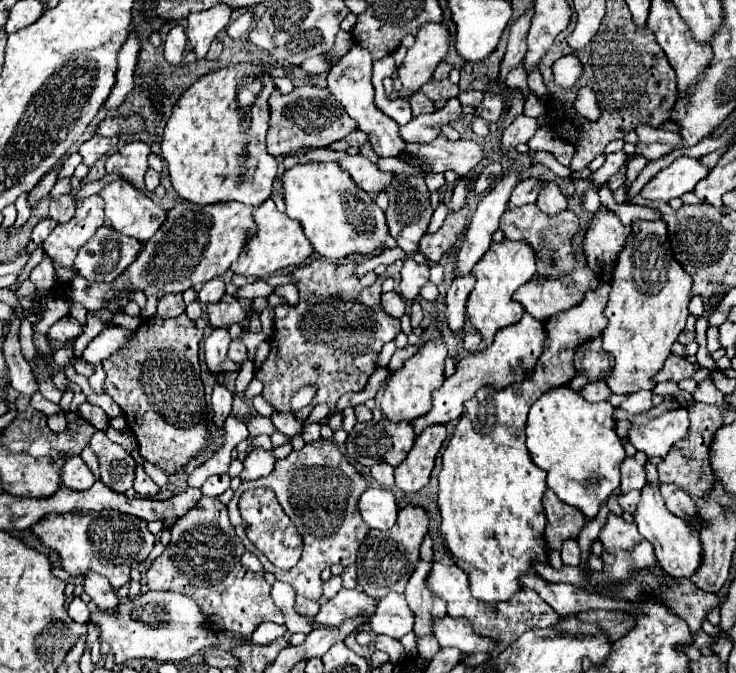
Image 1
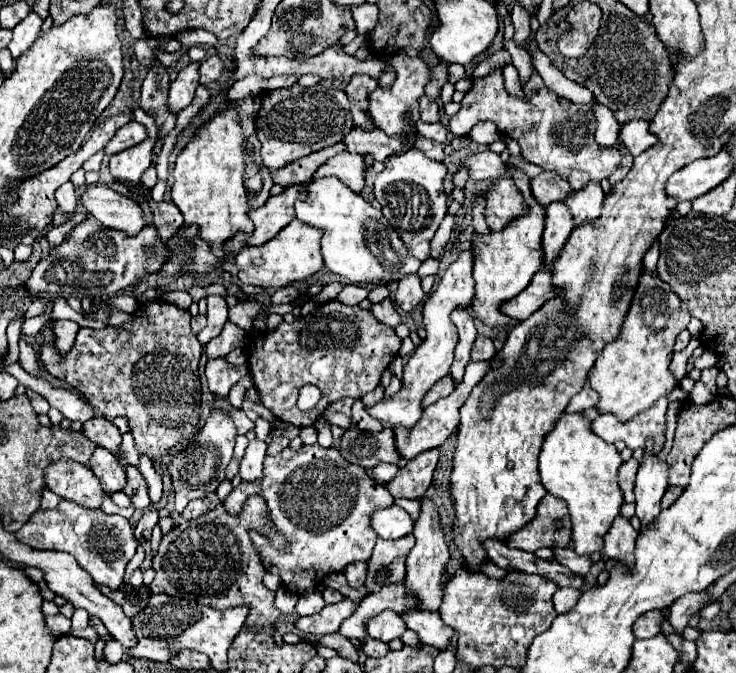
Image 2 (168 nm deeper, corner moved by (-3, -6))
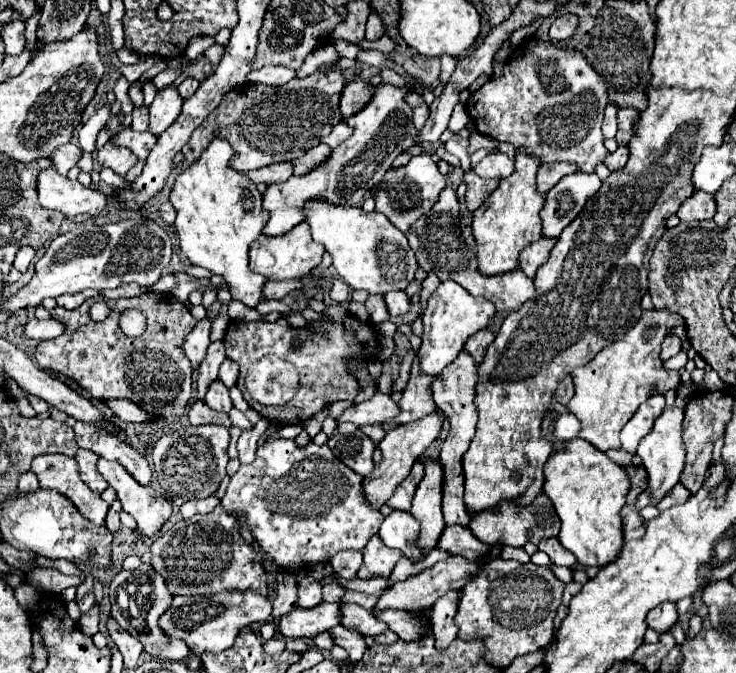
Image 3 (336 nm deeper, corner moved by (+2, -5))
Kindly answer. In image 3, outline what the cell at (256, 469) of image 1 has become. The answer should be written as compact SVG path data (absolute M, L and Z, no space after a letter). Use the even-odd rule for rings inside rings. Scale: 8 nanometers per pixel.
M261 419L259 423L253 425L253 429L245 429L237 441L237 449L239 449L239 459L241 463L253 463L255 459L255 449L259 443L259 437L263 435L263 431L267 429L269 421Z

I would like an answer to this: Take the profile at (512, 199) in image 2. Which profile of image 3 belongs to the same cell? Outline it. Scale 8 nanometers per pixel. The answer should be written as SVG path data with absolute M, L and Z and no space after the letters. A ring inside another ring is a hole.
M473 169L465 171L465 175L463 175L463 183L467 185L465 205L467 205L467 209L469 209L469 211L479 209L479 207L487 201L489 193L493 193L493 189L499 185L499 181L497 181L497 179L489 179L489 181L487 181L487 179L477 177Z

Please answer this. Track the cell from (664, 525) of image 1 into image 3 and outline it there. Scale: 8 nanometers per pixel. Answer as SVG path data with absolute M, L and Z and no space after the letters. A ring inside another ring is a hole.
M687 383L681 387L679 395L677 395L677 401L673 407L665 407L663 413L655 419L655 427L653 427L653 433L649 433L649 437L645 437L639 447L637 447L637 455L641 457L643 461L643 467L647 469L647 475L649 475L649 483L647 483L647 491L651 493L651 501L653 505L665 497L677 483L679 483L679 477L683 473L683 467L685 467L685 443L683 443L683 415L685 415L685 405L687 401L693 397L695 393L695 385L693 383Z

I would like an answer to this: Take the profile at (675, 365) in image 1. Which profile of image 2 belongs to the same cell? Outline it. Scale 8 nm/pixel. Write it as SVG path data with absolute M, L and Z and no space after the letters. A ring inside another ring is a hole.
M692 338L690 344L688 344L682 352L676 352L676 354L674 354L674 358L672 358L672 362L670 362L670 372L672 372L678 380L682 380L682 378L688 374L688 370L686 370L688 360L690 360L690 356L692 356L692 350L698 348L698 346L700 346L700 340L698 340L698 338Z

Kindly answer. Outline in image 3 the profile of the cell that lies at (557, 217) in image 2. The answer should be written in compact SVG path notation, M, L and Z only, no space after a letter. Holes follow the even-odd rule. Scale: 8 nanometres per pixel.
M539 239L537 243L525 247L519 255L519 269L529 277L533 279L537 269L547 261L551 249L553 249L555 241L549 241L549 239Z

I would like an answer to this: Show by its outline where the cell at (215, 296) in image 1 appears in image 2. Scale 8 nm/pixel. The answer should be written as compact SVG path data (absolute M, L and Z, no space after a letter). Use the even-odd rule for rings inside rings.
M206 296L206 302L208 302L208 324L198 334L198 340L202 346L206 346L210 342L210 338L218 336L224 322L228 320L228 306L222 296Z

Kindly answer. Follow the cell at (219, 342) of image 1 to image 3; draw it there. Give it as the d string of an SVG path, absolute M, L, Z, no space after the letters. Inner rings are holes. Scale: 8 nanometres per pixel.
M217 379L217 383L213 383L213 387L209 387L209 391L205 395L205 403L213 411L225 411L225 413L229 413L233 407L233 401L229 397L229 389L219 379Z

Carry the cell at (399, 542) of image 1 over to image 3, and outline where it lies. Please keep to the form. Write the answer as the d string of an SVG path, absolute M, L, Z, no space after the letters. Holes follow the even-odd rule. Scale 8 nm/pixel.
M375 535L367 547L363 549L363 565L357 571L359 579L371 577L389 577L395 563L401 559L401 551L393 551L387 547L379 535Z

